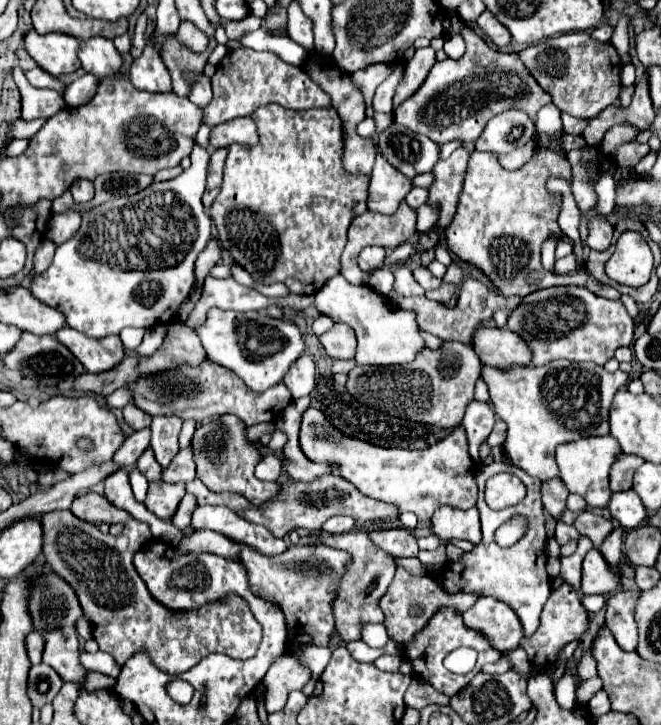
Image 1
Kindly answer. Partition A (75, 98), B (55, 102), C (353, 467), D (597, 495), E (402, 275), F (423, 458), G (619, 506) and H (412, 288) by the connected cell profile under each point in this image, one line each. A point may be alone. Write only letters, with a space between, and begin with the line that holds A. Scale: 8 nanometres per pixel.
A
B
C F
D
E H
G

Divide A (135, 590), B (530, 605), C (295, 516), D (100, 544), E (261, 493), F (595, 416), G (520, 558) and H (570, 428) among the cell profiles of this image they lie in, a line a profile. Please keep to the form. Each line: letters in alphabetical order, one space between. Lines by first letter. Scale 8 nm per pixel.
A D
B G
C
E
F H

